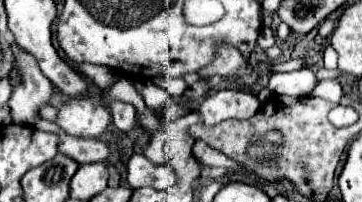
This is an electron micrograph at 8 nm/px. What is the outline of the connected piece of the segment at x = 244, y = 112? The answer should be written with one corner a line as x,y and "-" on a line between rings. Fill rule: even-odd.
226,89
208,95
202,105
196,109
200,115
200,121
206,127
212,127
224,119
236,117
236,119
246,119
254,115
260,107
260,101
254,93
248,91
236,91
236,89

